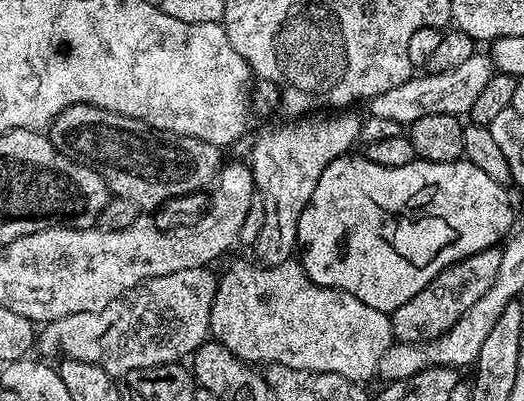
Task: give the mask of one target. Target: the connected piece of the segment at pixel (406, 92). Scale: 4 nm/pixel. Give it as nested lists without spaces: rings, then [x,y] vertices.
[[[472,55],[454,70],[446,73],[428,72],[419,76],[413,75],[402,86],[394,86],[394,90],[386,90],[382,94],[373,96],[367,101],[366,108],[371,115],[378,118],[390,118],[398,122],[401,126],[407,126],[418,122],[418,118],[426,118],[426,114],[450,114],[451,116],[463,117],[474,106],[478,94],[482,94],[482,89],[486,87],[486,82],[494,74],[491,59],[487,55]]]

